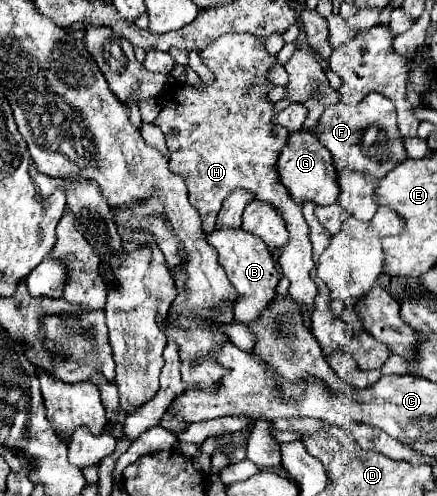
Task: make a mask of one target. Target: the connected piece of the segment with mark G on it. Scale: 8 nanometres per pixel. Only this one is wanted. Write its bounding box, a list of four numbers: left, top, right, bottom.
[277,132,337,206]

